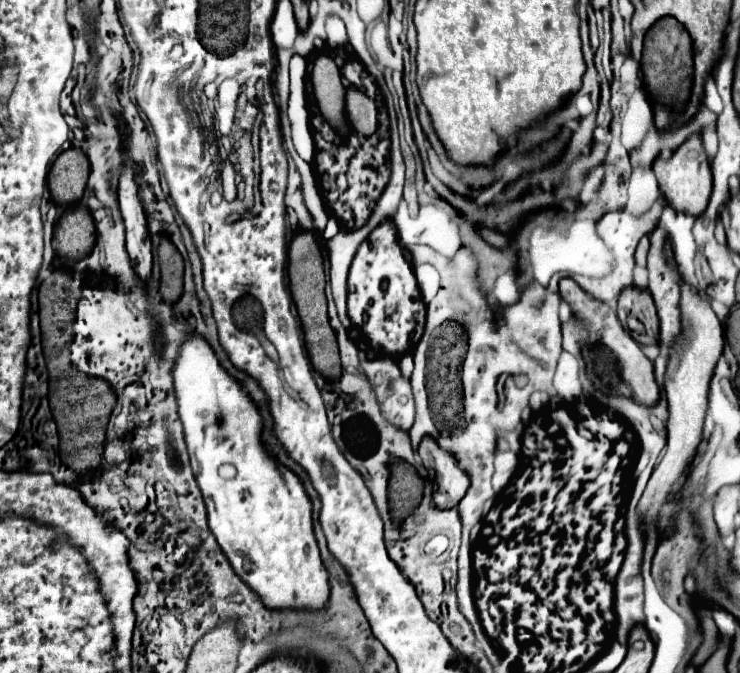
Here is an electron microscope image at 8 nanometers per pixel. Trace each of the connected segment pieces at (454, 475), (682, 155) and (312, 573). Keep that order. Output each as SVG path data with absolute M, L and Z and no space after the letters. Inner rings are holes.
M424 439L418 455L422 457L422 465L428 471L428 479L432 481L432 501L438 509L454 509L464 499L466 489L470 485L468 475L460 471L456 459L446 451L440 451L432 439Z
M700 135L690 137L676 153L672 153L670 159L658 157L652 169L654 169L656 181L658 181L662 193L672 209L692 215L692 217L700 217L706 211L710 193L712 193L712 171L710 171Z
M198 335L180 347L174 367L174 387L190 463L208 509L208 525L234 573L260 597L262 605L268 609L324 609L330 599L330 581L312 531L312 503L300 479L280 463L276 465L276 461L272 461L264 451L260 443L262 421L256 405L244 393L240 383L222 369L212 347ZM230 465L234 467L234 475L224 473Z

